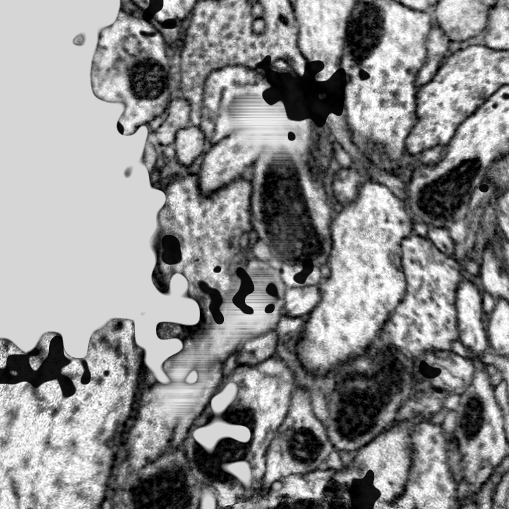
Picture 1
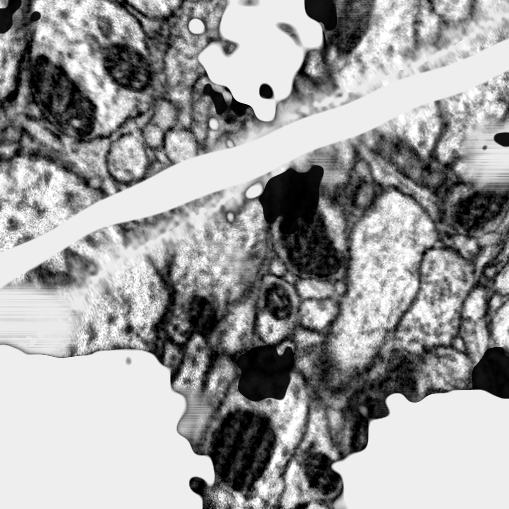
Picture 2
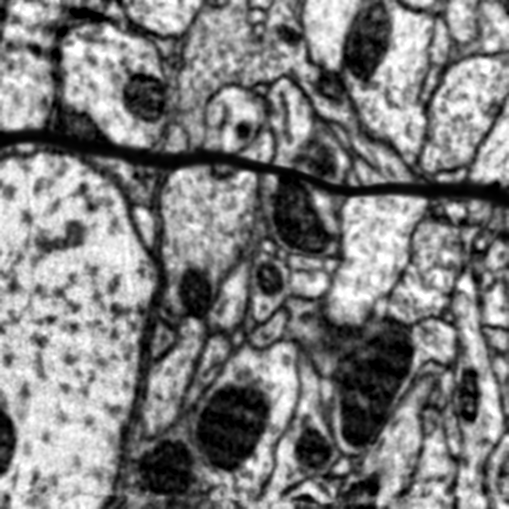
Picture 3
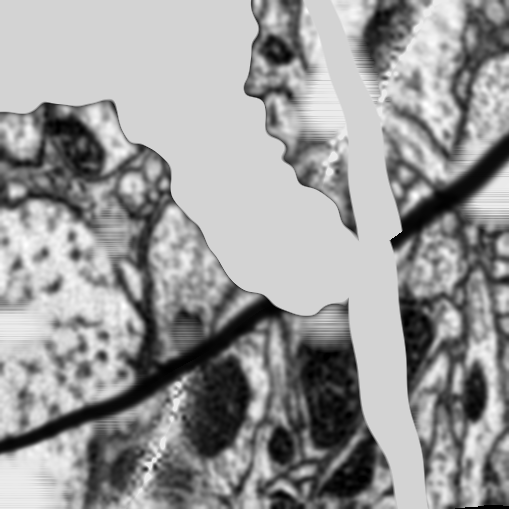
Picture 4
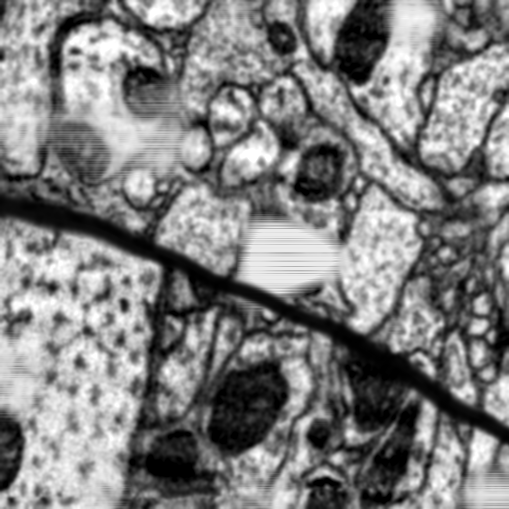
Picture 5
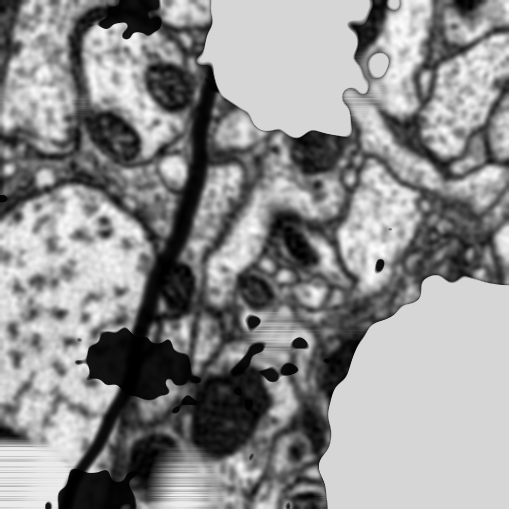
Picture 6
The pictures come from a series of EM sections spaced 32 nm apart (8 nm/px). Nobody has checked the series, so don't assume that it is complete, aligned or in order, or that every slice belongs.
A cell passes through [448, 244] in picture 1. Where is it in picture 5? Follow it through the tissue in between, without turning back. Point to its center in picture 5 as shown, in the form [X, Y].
[447, 256]

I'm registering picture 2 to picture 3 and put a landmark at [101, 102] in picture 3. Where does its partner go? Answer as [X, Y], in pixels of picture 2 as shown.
[77, 58]

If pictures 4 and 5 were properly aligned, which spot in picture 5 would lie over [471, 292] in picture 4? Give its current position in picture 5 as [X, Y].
[447, 347]

